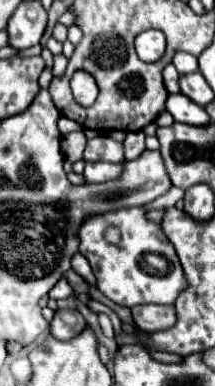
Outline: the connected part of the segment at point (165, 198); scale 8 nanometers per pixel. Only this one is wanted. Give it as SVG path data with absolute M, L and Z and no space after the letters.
M173 185L173 187L171 187L167 193L165 193L165 195L162 195L155 201L144 205L144 209L146 211L150 211L175 206L179 200L183 199L184 193L185 192L182 189L179 189Z

